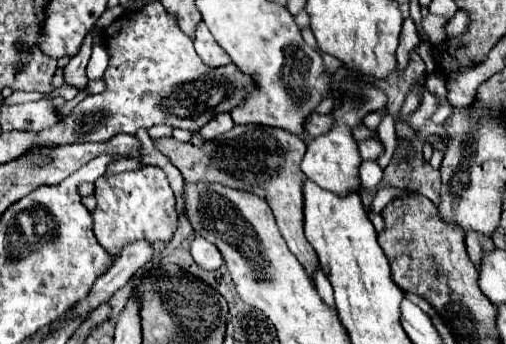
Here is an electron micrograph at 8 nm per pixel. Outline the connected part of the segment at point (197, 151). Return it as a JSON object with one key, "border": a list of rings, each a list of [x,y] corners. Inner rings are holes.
{"border":[[[235,125],[231,131],[221,135],[217,141],[203,141],[199,133],[191,137],[187,143],[179,143],[173,137],[165,137],[155,141],[157,149],[165,153],[173,165],[179,167],[183,177],[189,183],[221,183],[225,187],[243,189],[249,193],[255,193],[257,197],[265,199],[275,215],[275,221],[281,229],[281,235],[285,237],[289,249],[297,255],[297,259],[303,263],[305,271],[311,275],[317,267],[317,255],[309,241],[303,235],[303,173],[301,173],[301,159],[305,155],[305,141],[289,133],[285,129],[267,127],[267,125]],[[255,171],[277,171],[269,173],[265,179],[255,177]]]}

